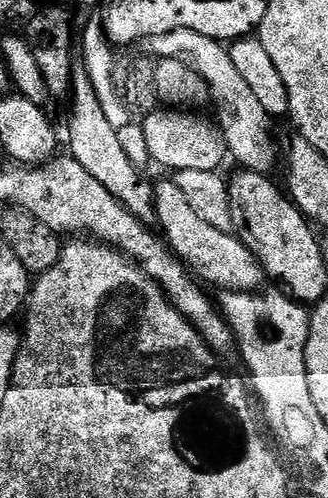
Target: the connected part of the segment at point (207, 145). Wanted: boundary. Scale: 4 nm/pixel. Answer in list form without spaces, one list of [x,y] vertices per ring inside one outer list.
[[[158,109],[144,116],[147,146],[154,164],[170,167],[173,173],[183,169],[207,169],[217,171],[220,163],[227,159],[225,138],[216,122],[200,119],[200,114],[185,109]]]

